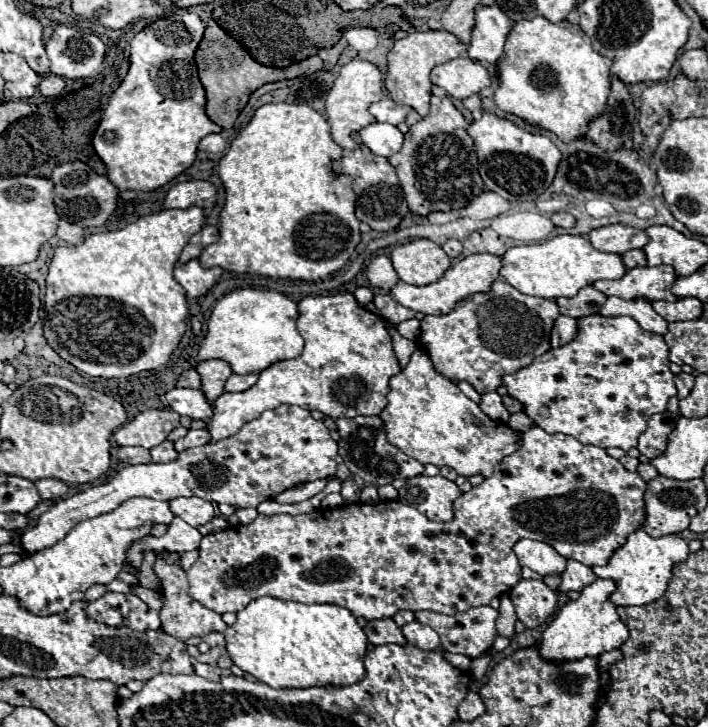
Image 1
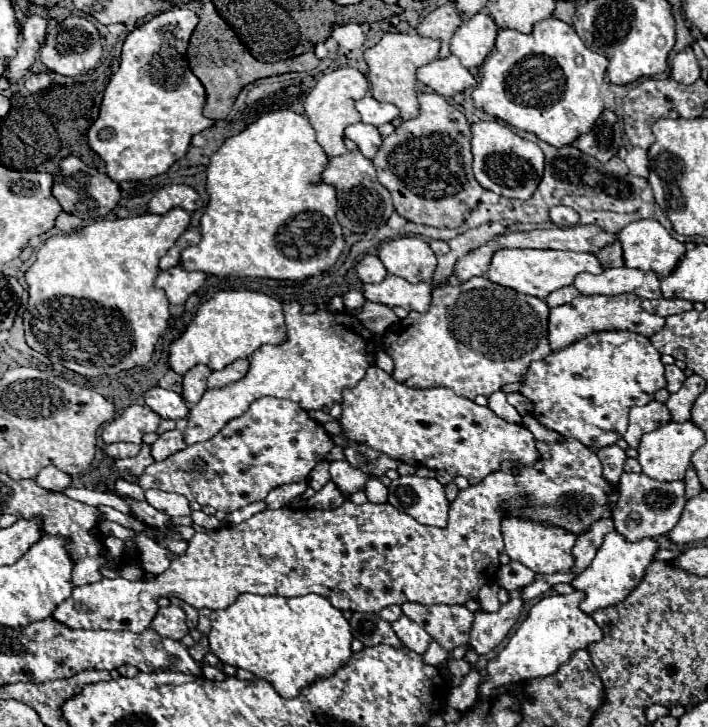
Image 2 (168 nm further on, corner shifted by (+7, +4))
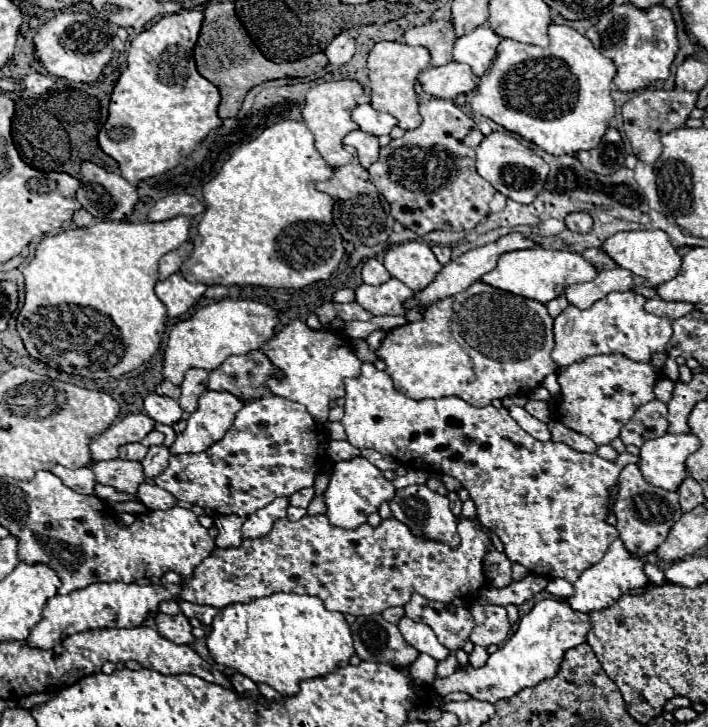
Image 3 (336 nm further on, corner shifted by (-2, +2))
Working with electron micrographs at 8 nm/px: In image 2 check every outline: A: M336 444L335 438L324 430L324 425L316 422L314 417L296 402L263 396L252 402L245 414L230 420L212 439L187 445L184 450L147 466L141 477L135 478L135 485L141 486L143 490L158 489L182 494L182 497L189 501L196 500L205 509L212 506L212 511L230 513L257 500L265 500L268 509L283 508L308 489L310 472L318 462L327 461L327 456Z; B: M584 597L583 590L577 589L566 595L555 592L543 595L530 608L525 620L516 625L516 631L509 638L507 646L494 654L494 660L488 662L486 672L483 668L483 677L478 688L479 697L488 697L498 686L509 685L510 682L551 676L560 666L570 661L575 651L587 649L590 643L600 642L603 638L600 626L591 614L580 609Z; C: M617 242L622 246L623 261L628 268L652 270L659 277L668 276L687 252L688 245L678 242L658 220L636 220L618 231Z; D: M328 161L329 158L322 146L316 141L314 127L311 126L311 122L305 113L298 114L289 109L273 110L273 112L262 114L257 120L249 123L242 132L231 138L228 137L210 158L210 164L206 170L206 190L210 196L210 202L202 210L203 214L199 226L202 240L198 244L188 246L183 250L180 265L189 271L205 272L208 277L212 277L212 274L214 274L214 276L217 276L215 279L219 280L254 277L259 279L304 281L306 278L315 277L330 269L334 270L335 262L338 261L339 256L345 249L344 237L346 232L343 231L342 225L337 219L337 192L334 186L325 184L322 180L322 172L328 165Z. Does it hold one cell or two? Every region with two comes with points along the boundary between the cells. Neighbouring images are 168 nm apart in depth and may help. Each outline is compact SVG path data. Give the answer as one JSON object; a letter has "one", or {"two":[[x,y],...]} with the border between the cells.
{"A":{"two":[[306,481],[291,481],[278,485],[265,496],[265,499]]},"B":"one","C":"one","D":"one"}

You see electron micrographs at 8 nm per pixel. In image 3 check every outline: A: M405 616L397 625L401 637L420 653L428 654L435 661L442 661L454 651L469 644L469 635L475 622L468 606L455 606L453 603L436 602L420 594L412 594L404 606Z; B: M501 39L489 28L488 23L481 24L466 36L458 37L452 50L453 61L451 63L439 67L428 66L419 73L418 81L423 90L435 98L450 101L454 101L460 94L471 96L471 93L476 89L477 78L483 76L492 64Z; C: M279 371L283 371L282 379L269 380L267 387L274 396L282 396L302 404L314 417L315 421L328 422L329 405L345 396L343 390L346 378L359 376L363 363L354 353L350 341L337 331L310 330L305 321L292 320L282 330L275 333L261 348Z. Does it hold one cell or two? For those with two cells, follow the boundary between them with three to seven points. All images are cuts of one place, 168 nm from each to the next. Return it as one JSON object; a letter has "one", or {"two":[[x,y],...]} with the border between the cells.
{"A":{"two":[[405,616],[407,615],[416,621],[425,623],[434,635],[452,652]]},"B":{"two":[[453,61],[466,63],[476,78]]},"C":"one"}

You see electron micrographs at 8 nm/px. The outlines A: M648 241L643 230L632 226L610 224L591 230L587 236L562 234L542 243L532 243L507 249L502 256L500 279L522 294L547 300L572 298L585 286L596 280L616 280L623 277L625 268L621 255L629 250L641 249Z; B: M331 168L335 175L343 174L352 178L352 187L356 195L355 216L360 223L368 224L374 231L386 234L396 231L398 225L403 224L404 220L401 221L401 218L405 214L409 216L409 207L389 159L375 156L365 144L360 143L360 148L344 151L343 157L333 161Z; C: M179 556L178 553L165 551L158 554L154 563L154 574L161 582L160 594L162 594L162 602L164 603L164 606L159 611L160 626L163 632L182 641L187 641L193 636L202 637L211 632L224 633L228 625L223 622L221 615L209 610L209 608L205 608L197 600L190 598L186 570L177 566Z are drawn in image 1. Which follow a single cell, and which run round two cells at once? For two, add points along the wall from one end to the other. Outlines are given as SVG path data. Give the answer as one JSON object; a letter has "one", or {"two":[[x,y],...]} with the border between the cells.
{"A":{"two":[[586,236],[589,244],[594,249],[620,255]]},"B":"one","C":"one"}

